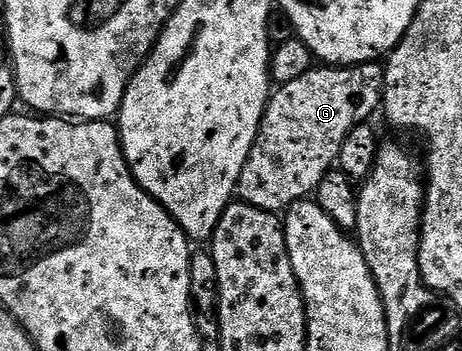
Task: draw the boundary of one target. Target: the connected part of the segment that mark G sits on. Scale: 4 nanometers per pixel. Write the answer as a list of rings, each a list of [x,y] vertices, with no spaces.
[[[377,62],[314,66],[301,78],[280,85],[269,97],[257,142],[251,146],[251,154],[241,171],[236,195],[252,208],[274,214],[280,213],[280,208],[292,209],[304,196],[312,197],[326,174],[338,163],[345,135],[355,126],[366,123],[369,115],[382,107],[384,95],[385,70]]]

